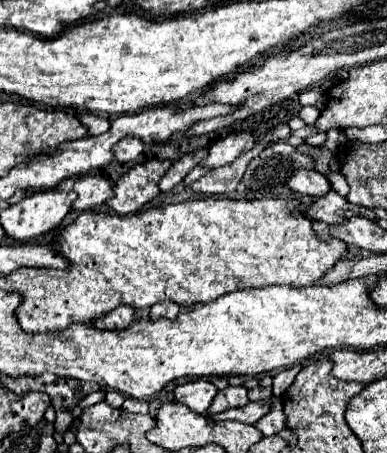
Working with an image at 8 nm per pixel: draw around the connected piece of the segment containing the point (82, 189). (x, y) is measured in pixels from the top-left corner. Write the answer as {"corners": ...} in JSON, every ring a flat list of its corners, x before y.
{"corners":[[88,174,76,180,74,184,76,200,74,200,74,210,76,212,86,212,86,210,96,210,100,204,112,198,112,184,106,176,102,174]]}

